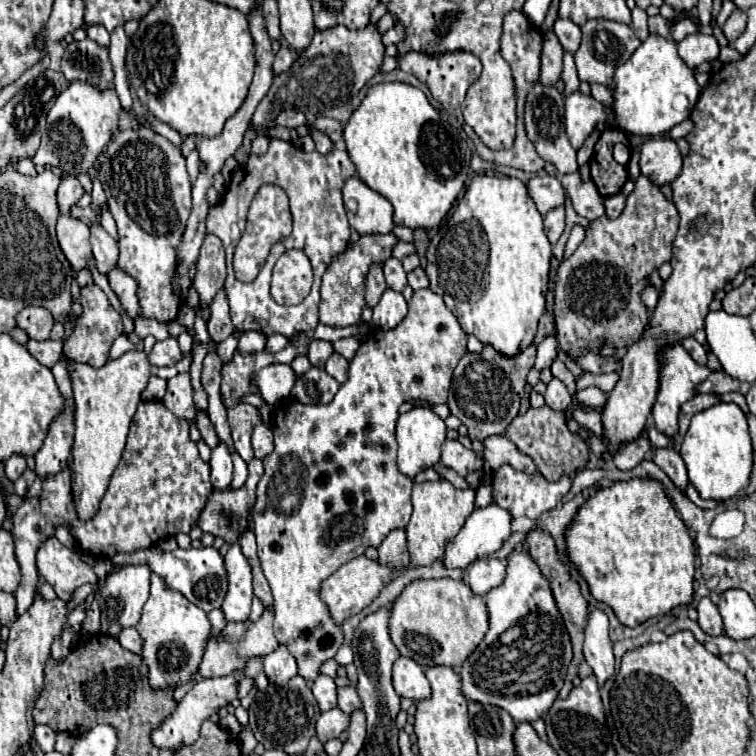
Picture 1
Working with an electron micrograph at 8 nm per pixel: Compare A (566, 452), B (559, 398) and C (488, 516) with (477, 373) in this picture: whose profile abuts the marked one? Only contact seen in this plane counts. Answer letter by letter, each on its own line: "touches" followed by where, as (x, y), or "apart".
A: touches (510, 423)
B: apart
C: apart

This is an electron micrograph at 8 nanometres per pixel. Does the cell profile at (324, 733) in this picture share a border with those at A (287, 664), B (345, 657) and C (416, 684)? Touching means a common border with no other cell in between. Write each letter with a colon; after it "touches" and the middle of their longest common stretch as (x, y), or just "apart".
A: apart
B: apart
C: apart

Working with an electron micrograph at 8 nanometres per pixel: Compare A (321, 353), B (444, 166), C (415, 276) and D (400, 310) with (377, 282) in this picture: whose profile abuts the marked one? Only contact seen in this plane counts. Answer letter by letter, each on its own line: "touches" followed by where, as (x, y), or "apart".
A: apart
B: apart
C: apart
D: touches (379, 298)

